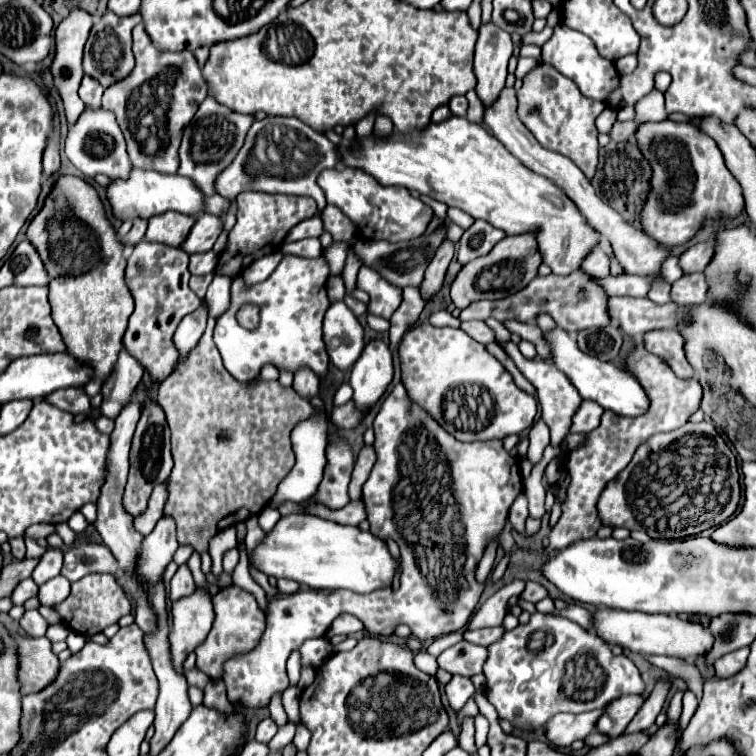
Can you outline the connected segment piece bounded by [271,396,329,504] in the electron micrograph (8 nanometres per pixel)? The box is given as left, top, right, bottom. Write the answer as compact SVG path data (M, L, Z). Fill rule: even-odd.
M315 396L310 400L311 406L315 407L317 412L299 422L295 426L295 430L291 432L291 444L293 444L293 452L295 452L295 458L297 458L297 464L293 466L289 478L285 478L279 486L279 492L275 494L275 498L271 500L271 504L279 504L283 500L291 500L291 502L303 502L307 500L311 494L315 494L321 478L323 478L325 468L325 446L327 446L327 432L329 432L328 416L325 411L325 404L323 404L323 398L321 396Z

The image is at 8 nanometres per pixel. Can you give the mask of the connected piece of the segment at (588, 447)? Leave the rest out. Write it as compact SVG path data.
M641 340L635 344L633 352L629 354L627 366L631 368L631 374L645 388L645 392L651 400L651 408L647 410L647 414L637 416L637 418L625 418L625 416L615 416L613 412L605 412L599 428L595 428L593 432L587 434L587 444L583 448L567 452L565 468L571 474L571 484L567 488L567 496L561 506L563 514L561 514L559 522L553 526L551 536L549 536L553 548L561 550L561 548L567 548L571 542L595 538L595 534L601 526L595 506L597 506L599 494L605 490L607 482L611 482L631 462L639 444L647 442L657 432L671 432L675 428L683 426L687 422L687 418L693 412L697 412L697 408L699 408L701 386L699 386L697 378L691 378L691 380L677 378L661 358L649 354L643 348Z

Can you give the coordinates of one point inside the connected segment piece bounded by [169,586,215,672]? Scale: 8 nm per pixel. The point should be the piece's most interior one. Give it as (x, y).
(192, 616)

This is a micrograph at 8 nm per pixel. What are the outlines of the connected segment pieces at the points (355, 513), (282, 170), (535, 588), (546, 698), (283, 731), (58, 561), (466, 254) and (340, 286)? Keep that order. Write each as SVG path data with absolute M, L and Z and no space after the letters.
M353 500L341 510L327 510L325 506L313 506L311 514L317 514L325 520L333 520L333 522L339 522L339 524L351 524L351 526L359 526L363 520L367 520L363 500Z
M267 116L247 132L245 144L235 156L235 160L219 174L215 188L219 196L231 200L239 192L245 190L261 190L261 192L281 192L281 194L303 194L312 197L319 210L323 210L325 195L317 185L317 176L325 168L339 168L341 162L335 158L335 144L331 144L323 134L305 126L297 118L281 118Z
M527 582L525 590L523 590L523 594L521 594L521 598L531 600L531 602L539 602L539 600L543 600L545 596L547 596L547 590L545 590L539 582Z
M535 612L527 624L519 624L515 630L505 632L499 642L489 646L489 658L483 672L487 676L487 700L497 708L501 718L507 718L514 727L526 732L539 729L559 712L589 712L607 706L623 694L643 694L639 670L627 656L615 656L607 642L559 614Z
M288 722L280 728L276 735L269 742L269 747L274 751L281 751L286 745L293 741L296 732L296 725Z
M47 548L47 552L41 556L37 568L33 570L31 578L37 582L37 586L41 586L61 572L61 564L63 564L63 550Z
M475 220L461 236L459 240L459 250L457 250L457 256L459 256L459 262L461 264L467 264L487 252L491 252L491 248L503 240L505 232L491 226L489 222L483 222L483 220Z
M330 276L327 280L326 289L331 304L335 302L335 300L343 300L346 294L346 288L340 276Z

